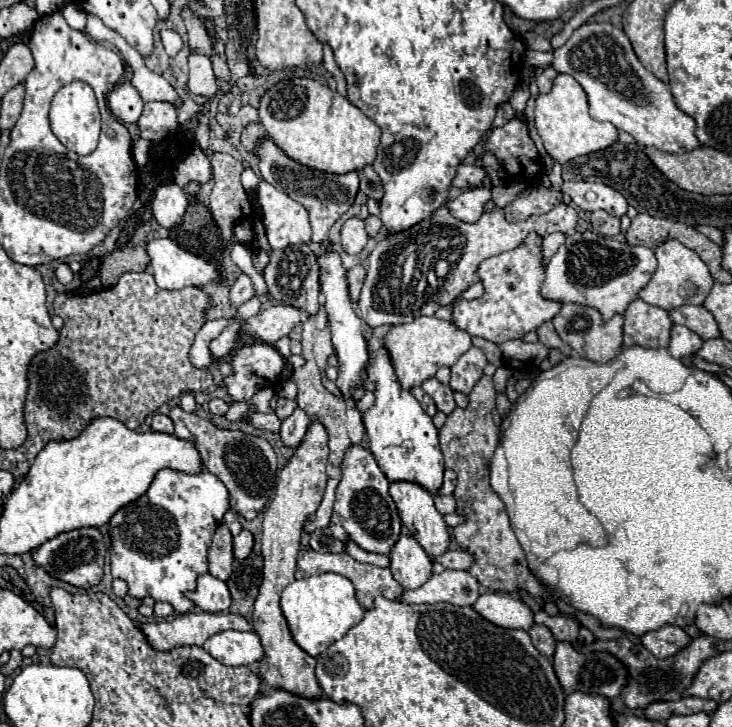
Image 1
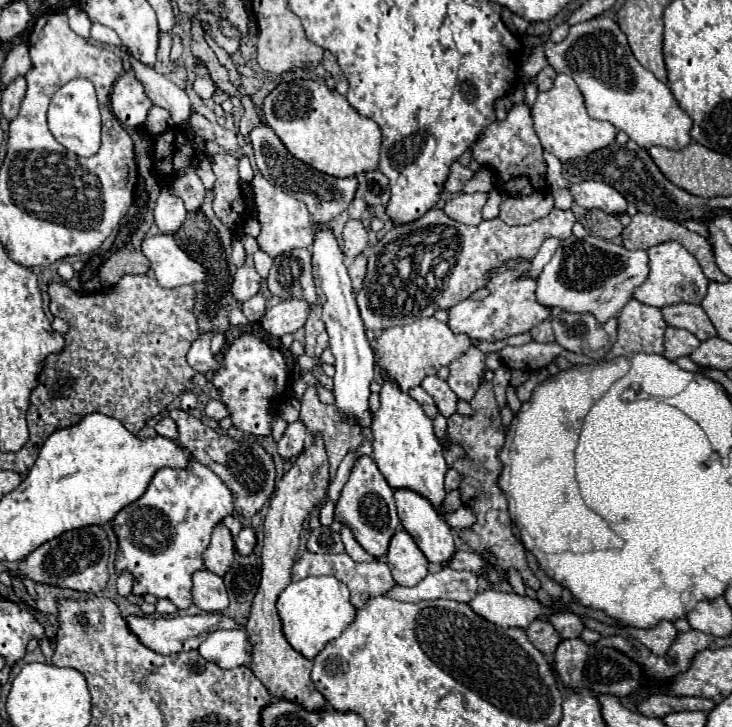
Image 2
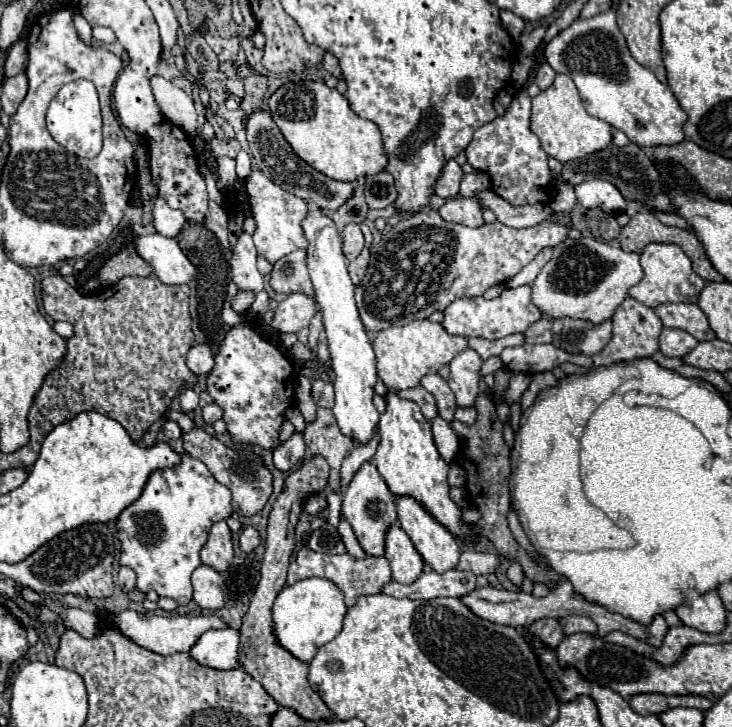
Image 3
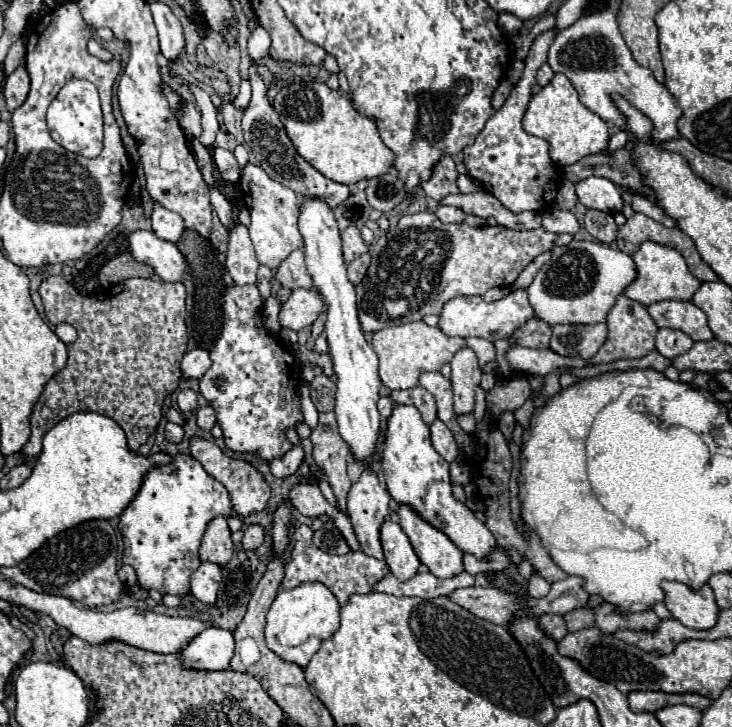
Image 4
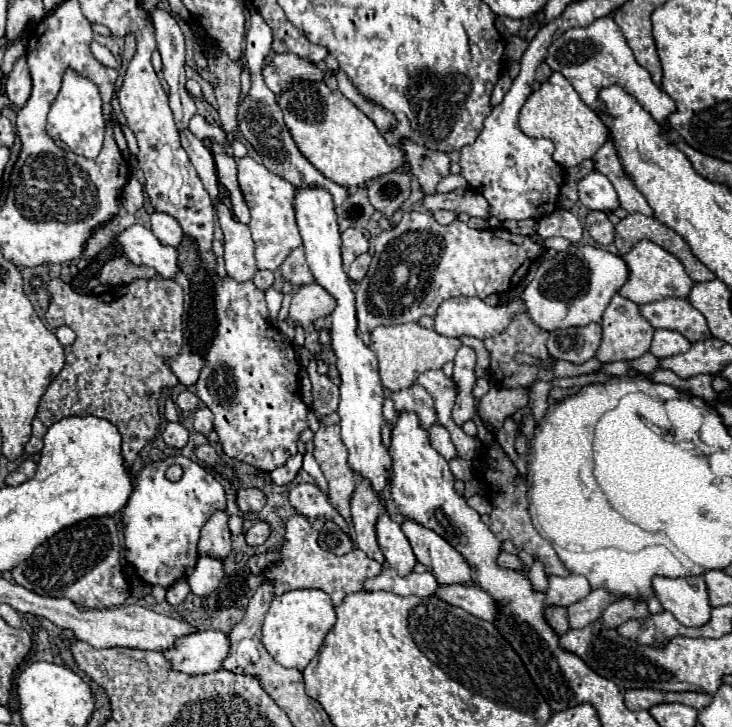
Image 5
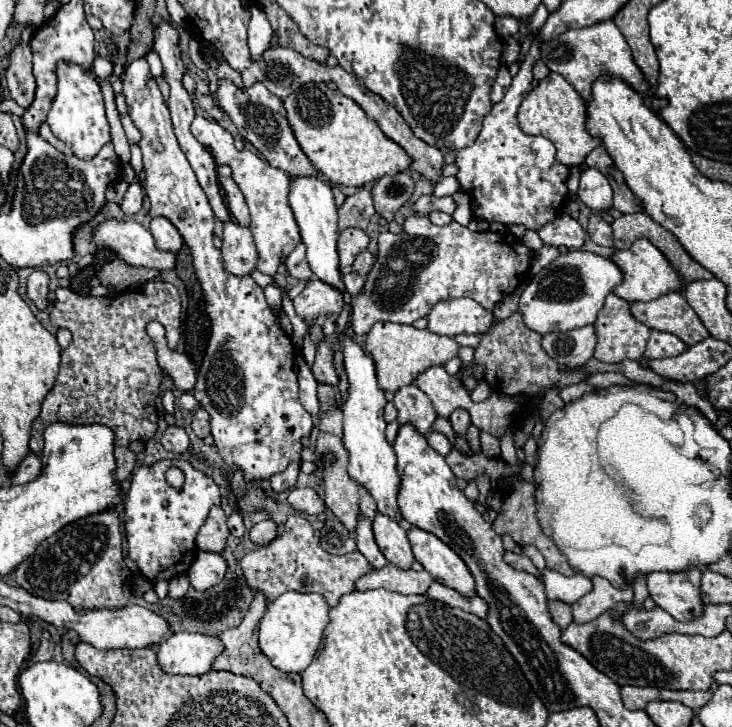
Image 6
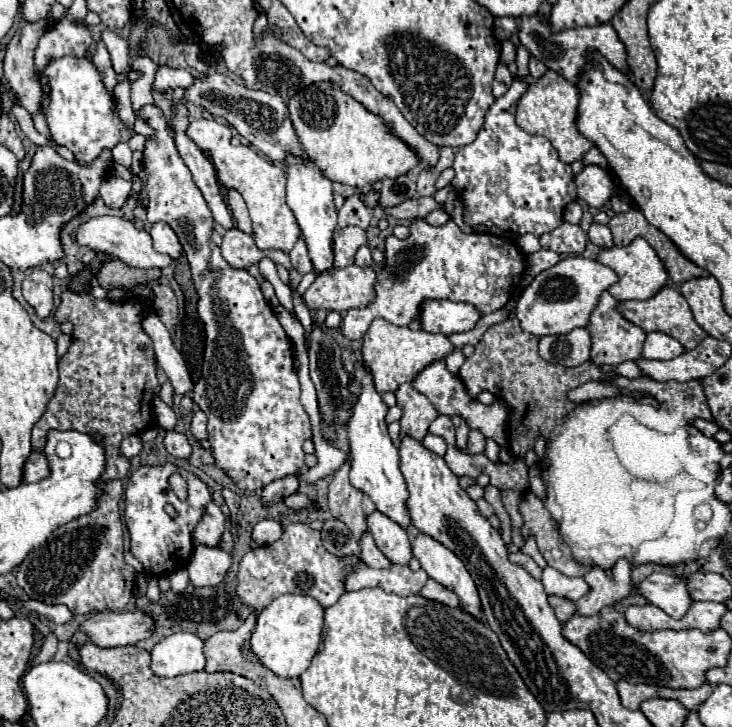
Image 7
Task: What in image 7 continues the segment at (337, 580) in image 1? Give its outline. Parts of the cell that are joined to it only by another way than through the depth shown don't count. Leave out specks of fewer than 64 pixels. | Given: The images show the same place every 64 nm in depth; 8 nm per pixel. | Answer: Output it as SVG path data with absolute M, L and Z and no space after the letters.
M282 594L268 604L256 618L256 628L250 634L254 656L280 678L298 678L312 662L322 634L324 608L310 596Z

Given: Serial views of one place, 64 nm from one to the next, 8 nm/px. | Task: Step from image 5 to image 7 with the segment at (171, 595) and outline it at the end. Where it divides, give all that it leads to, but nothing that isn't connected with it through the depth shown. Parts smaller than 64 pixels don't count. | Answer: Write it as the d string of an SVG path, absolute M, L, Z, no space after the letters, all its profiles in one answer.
M180 568L180 570L172 572L170 574L170 584L172 584L174 592L184 592L186 586L188 586L188 570Z

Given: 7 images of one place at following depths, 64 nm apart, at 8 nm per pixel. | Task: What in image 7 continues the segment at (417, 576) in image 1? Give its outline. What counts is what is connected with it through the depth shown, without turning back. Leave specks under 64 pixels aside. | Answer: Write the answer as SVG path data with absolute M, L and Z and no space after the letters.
M378 510L366 516L366 526L376 546L390 562L408 564L408 560L412 558L412 548L404 528L400 528L396 522L392 522L388 516L384 516Z

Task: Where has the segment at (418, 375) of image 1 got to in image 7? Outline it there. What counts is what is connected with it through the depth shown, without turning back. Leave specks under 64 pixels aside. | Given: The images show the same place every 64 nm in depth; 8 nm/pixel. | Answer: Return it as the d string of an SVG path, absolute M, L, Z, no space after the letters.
M376 318L366 336L362 338L362 364L368 364L372 372L372 382L376 384L376 392L396 392L400 384L412 382L418 372L422 372L434 360L446 358L454 346L448 342L444 334L432 334L426 330L410 330L402 326L394 326L382 318Z

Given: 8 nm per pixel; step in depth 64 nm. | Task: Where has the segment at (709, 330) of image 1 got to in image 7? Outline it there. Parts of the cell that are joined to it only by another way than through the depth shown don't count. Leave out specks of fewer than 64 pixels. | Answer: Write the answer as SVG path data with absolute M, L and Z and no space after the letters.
M672 284L664 286L660 292L656 292L652 298L648 300L626 300L626 302L620 302L620 314L640 326L644 332L664 332L672 338L676 338L680 344L684 344L684 350L692 350L700 344L700 340L704 340L708 334L696 324L694 316L692 316L692 310L686 302L686 298L680 294L680 290Z

